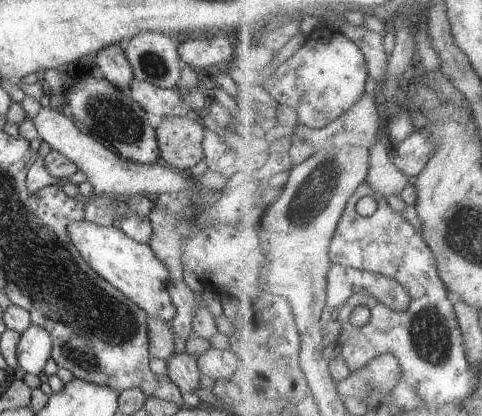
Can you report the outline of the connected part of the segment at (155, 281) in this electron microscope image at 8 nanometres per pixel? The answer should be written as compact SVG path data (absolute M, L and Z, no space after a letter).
M86 219L70 222L67 233L70 242L82 255L86 264L126 298L137 304L146 314L150 317L158 317L167 323L175 318L177 308L167 289L168 269L158 260L148 244L132 240L118 226L105 227Z

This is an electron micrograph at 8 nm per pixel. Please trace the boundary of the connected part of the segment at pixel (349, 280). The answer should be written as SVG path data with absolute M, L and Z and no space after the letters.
M333 263L329 272L328 308L342 308L356 293L377 296L390 308L403 311L412 302L409 290L393 278L364 269Z

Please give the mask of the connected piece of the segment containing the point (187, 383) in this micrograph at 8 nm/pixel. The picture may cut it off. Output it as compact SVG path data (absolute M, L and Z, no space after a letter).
M174 351L167 358L167 375L182 392L188 391L189 394L194 394L199 388L200 373L196 355L188 354L186 351L180 353Z

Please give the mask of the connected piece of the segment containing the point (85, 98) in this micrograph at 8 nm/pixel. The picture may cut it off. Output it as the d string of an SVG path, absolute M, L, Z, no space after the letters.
M96 73L87 74L84 79L80 79L77 83L65 88L61 93L49 97L49 107L74 120L94 138L112 148L126 160L149 165L158 158L159 146L156 131L149 121L149 114L137 102L134 102L130 92L112 84L112 81L109 81L106 77L99 76Z

